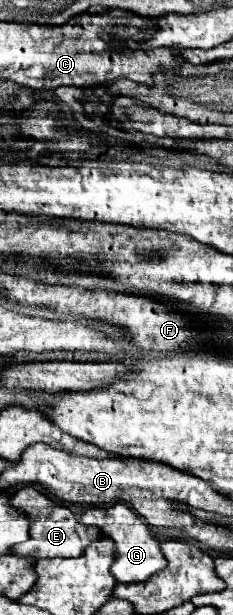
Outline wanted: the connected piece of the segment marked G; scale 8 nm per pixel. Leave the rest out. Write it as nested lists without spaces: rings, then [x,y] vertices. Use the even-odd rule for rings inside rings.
[[[115,503],[113,507],[95,507],[95,509],[87,509],[81,515],[81,523],[83,525],[93,525],[101,531],[103,537],[113,539],[115,545],[115,559],[113,559],[113,577],[119,583],[139,583],[149,579],[153,573],[161,571],[167,561],[157,545],[157,541],[151,537],[147,523],[143,519],[137,517],[137,513],[133,509],[129,509],[123,503]]]

